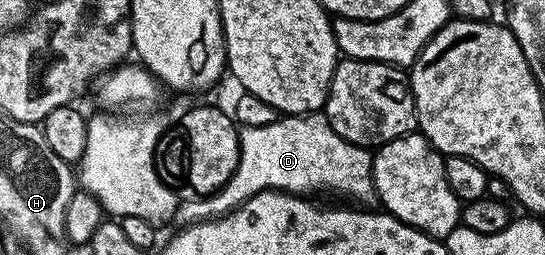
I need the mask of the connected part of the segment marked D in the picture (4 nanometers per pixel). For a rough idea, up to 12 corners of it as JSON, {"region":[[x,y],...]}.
{"region":[[323,113],[243,127],[221,190],[177,223],[220,218],[263,190],[377,201],[373,151]]}

